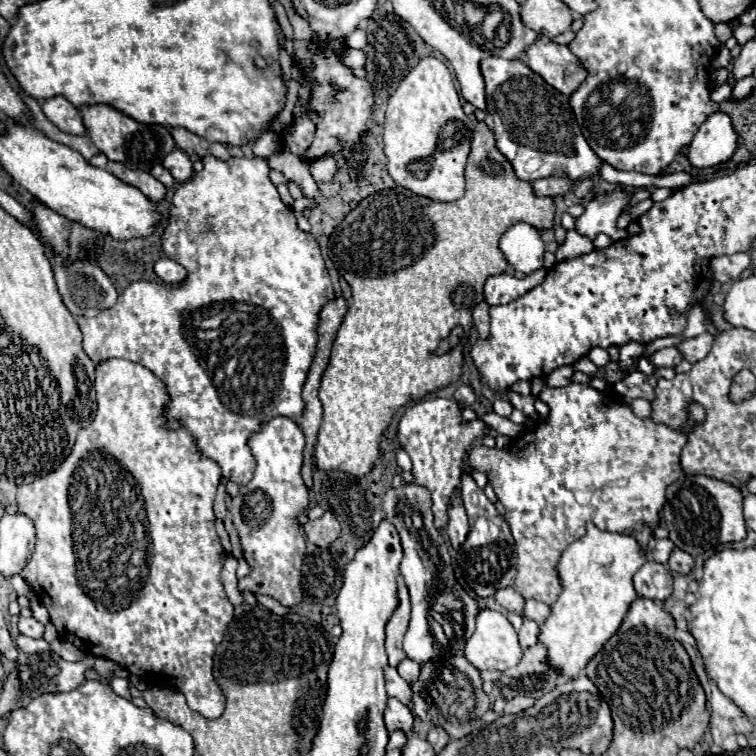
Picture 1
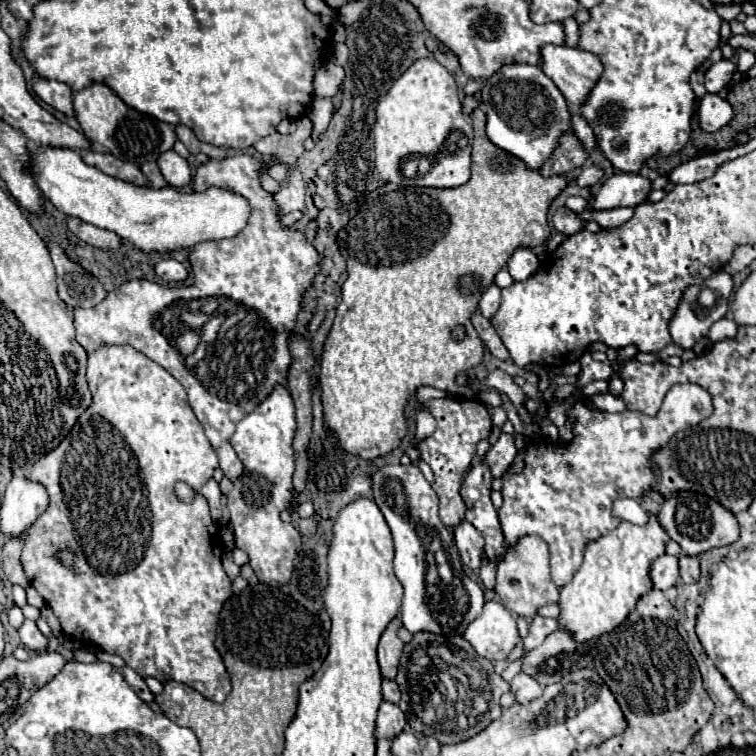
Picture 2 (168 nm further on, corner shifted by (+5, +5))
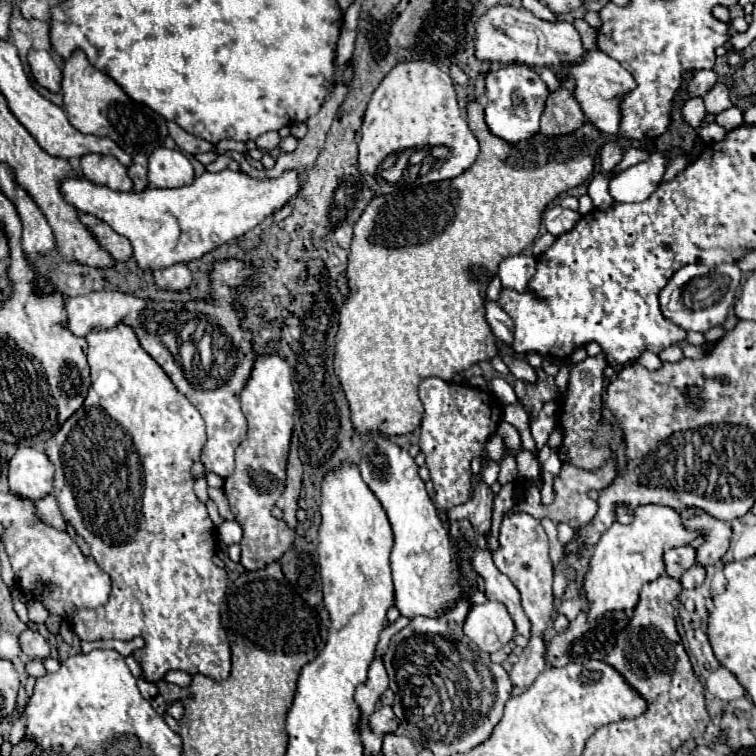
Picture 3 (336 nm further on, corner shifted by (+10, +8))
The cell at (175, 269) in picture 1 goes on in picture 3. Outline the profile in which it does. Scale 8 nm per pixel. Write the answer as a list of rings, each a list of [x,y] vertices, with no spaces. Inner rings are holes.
[[[178,263],[178,265],[172,265],[168,269],[154,271],[154,279],[156,279],[156,285],[160,289],[184,291],[184,289],[188,289],[188,285],[192,281],[192,273],[184,263]]]

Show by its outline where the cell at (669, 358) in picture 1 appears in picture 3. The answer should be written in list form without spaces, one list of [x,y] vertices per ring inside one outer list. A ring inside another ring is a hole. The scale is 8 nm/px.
[[[724,263],[716,267],[686,265],[674,273],[674,277],[668,281],[664,291],[660,293],[662,313],[664,317],[672,319],[676,325],[680,325],[686,331],[706,333],[708,329],[722,325],[726,321],[728,311],[736,297],[740,279],[742,279],[742,271],[738,269],[736,263]],[[712,277],[718,277],[718,283],[712,281]]]

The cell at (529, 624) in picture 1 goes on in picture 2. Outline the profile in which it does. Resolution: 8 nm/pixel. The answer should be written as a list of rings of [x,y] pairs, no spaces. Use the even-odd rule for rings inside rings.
[[[535,614],[529,622],[529,632],[523,638],[523,648],[525,650],[533,650],[537,648],[551,632],[557,630],[557,622],[553,618],[543,618],[539,614]]]

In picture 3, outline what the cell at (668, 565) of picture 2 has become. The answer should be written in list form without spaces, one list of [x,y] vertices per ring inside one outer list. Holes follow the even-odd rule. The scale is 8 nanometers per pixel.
[[[678,547],[664,553],[666,573],[674,579],[680,579],[690,567],[696,563],[696,549],[694,547]]]

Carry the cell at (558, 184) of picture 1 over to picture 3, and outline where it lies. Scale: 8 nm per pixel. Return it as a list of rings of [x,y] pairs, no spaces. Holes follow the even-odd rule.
[[[568,75],[560,79],[556,91],[550,91],[540,119],[540,131],[548,137],[556,137],[578,129],[584,121],[584,113],[574,99],[574,79]]]

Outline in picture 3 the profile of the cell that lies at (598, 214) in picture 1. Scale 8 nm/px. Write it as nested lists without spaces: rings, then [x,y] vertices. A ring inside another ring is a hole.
[[[652,151],[648,161],[642,161],[610,181],[610,195],[620,203],[636,203],[648,199],[662,183],[668,165],[666,151]]]

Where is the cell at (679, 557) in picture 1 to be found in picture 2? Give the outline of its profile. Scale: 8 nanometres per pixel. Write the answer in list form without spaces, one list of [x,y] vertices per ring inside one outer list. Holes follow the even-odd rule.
[[[681,554],[679,556],[679,574],[685,584],[691,584],[699,578],[699,560],[695,556]]]

